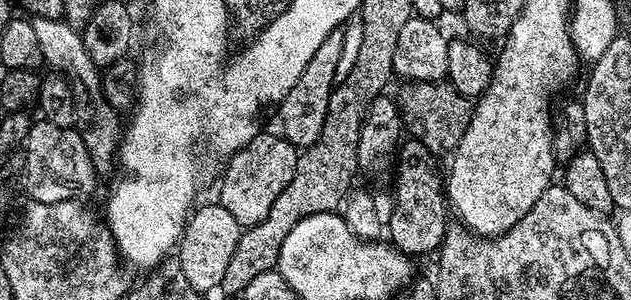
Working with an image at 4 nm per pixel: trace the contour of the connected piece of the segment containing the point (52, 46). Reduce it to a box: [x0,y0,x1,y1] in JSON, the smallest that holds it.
[31,17,121,171]

